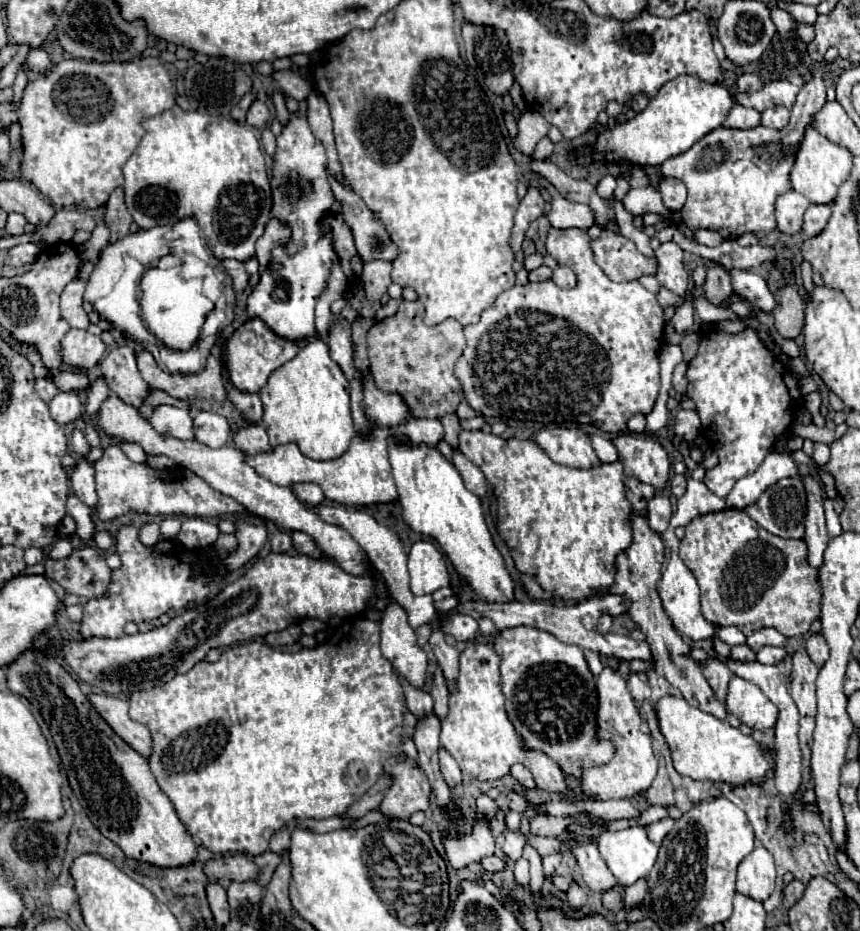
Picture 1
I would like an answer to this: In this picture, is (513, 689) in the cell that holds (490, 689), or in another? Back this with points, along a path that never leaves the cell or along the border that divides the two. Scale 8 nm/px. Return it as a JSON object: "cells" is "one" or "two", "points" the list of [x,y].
{"cells":"two","points":[[494,650],[501,659],[500,683],[505,697],[504,707],[508,714],[508,719],[513,723],[515,729]]}

